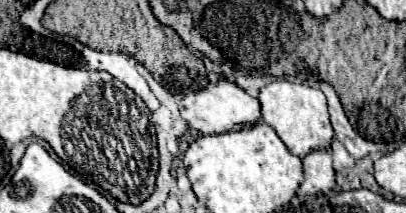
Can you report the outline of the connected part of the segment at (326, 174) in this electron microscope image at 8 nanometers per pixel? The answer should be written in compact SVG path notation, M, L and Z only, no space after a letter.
M313 150L303 158L304 180L297 190L298 196L316 195L335 188L335 170L331 166L329 150Z

